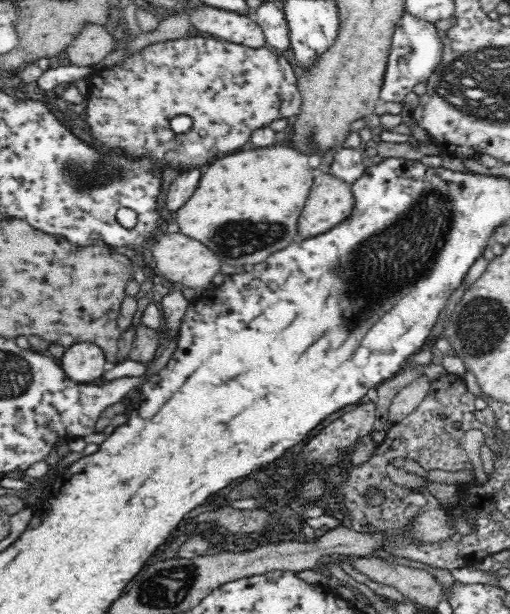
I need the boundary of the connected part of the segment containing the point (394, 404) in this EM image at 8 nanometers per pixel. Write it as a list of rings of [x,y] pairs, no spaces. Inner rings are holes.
[[[423,374],[416,378],[412,384],[402,388],[392,399],[388,421],[395,424],[406,418],[411,412],[414,412],[422,399],[430,392],[431,384],[432,380]]]

